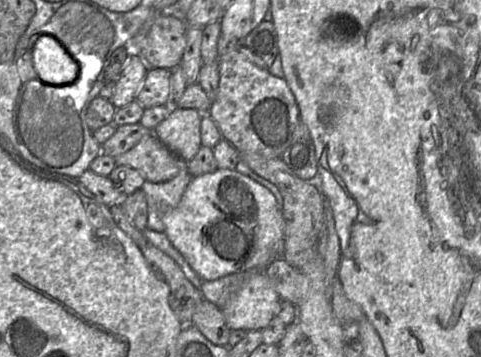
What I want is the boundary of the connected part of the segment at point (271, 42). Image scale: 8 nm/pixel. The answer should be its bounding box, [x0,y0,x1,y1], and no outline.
[238,20,279,70]

